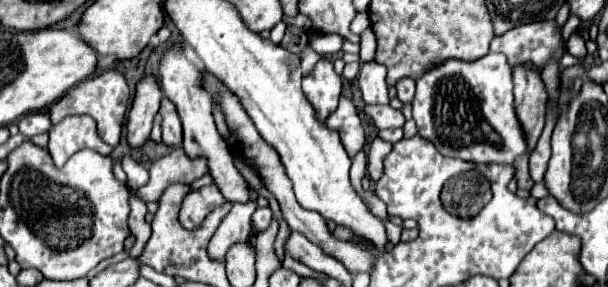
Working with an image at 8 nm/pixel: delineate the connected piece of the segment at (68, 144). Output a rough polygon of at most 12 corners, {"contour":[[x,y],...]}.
{"contour":[[69,116],[49,130],[57,168],[75,152],[111,154],[89,116]]}

